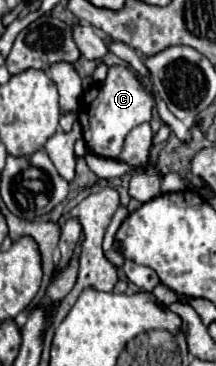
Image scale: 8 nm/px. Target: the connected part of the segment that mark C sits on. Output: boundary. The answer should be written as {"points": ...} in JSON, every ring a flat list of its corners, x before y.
{"points":[[124,66,108,68,106,82,88,88,78,108,78,120,82,124,82,136,88,150,100,158,118,160,128,132,142,122,150,122,152,108,154,108,152,94,138,82,132,70]]}

